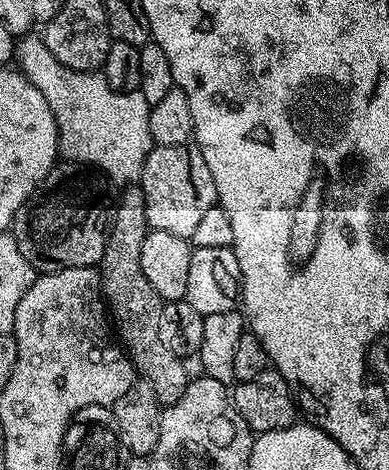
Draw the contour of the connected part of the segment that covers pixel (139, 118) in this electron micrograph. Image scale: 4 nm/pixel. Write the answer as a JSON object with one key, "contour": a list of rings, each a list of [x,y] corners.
{"contour":[[[22,36],[16,42],[16,66],[28,81],[40,90],[44,96],[44,100],[48,100],[48,108],[52,110],[52,116],[56,120],[56,128],[58,129],[58,149],[61,157],[67,162],[77,162],[83,166],[89,166],[103,174],[110,179],[111,183],[119,184],[134,184],[141,179],[142,169],[144,168],[144,160],[150,155],[151,150],[154,149],[154,141],[152,140],[152,132],[148,128],[148,120],[150,119],[150,105],[148,100],[144,100],[144,96],[136,90],[129,90],[128,92],[120,92],[113,90],[108,84],[105,74],[101,72],[91,72],[88,70],[73,70],[64,64],[60,64],[60,60],[56,60],[56,56],[52,56],[52,52],[48,52],[48,48],[42,43],[41,37]]]}

